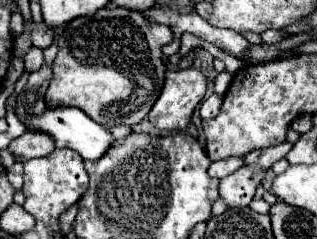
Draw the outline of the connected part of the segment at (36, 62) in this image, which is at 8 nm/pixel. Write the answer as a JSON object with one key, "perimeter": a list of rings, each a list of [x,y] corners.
{"perimeter":[[[30,48],[28,52],[26,52],[26,56],[24,56],[24,70],[28,70],[28,72],[34,72],[34,70],[38,70],[42,64],[44,64],[44,54],[42,54],[42,50],[40,48]]]}

